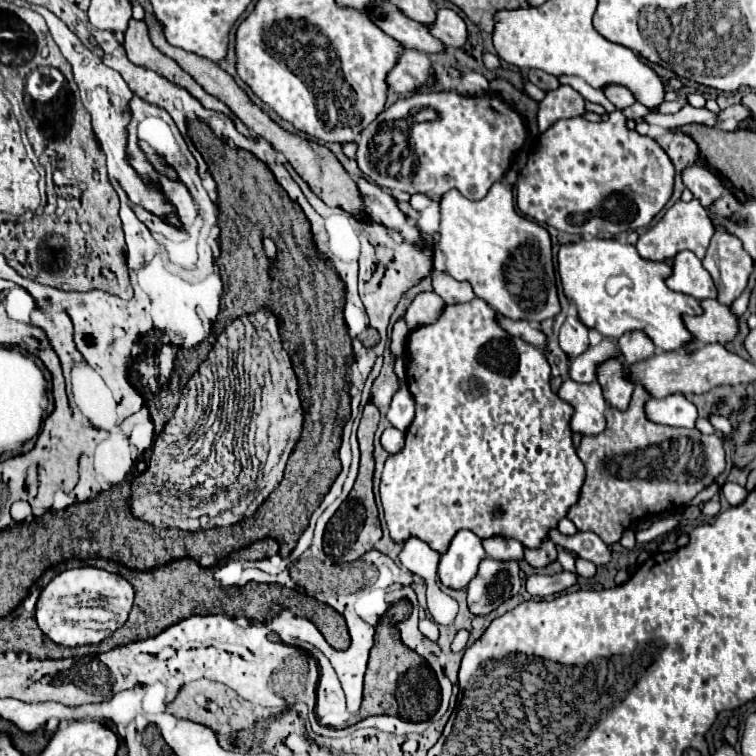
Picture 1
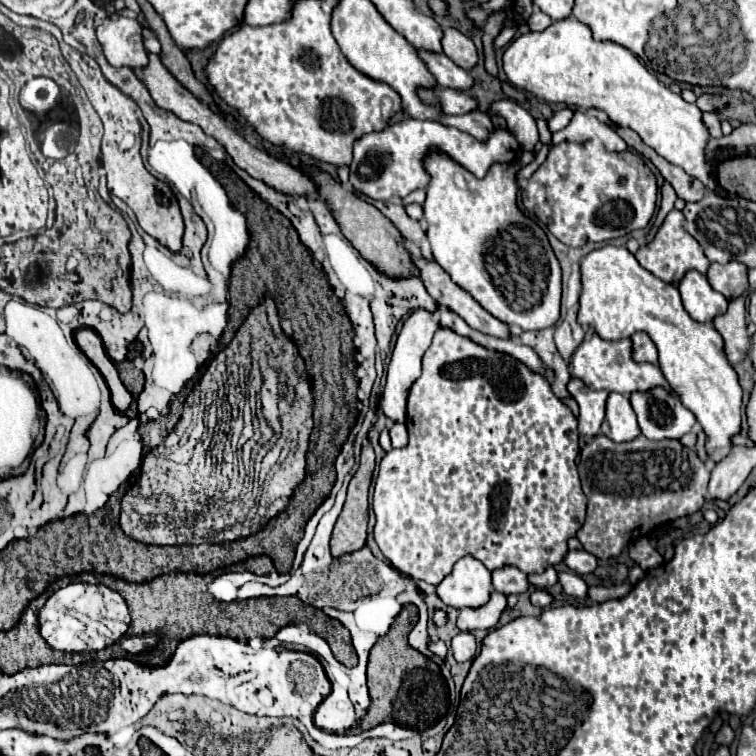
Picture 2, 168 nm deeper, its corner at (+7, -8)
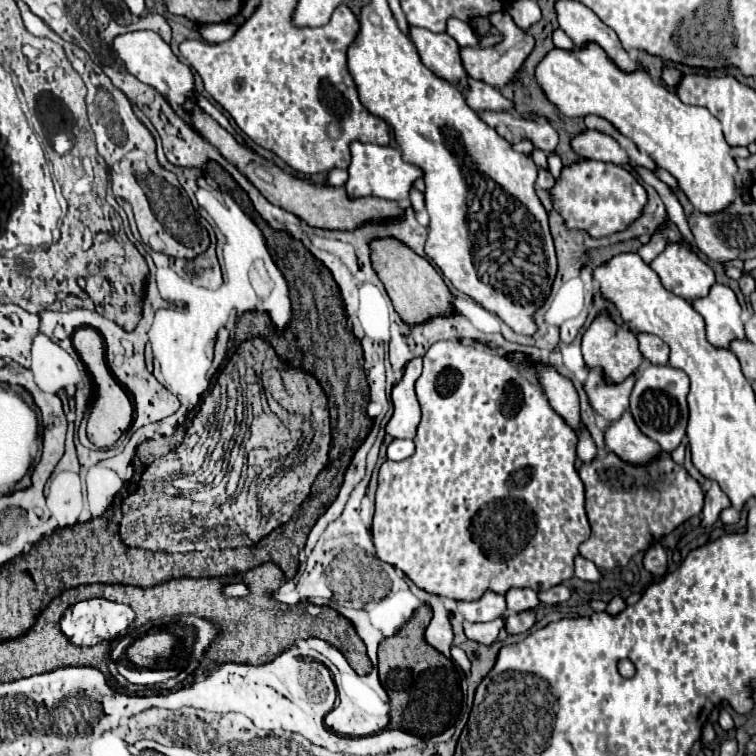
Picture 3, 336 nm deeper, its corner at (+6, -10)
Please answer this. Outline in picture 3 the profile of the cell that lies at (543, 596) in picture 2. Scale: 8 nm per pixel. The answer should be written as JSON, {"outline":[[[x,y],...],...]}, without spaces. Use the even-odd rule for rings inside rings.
{"outline":[[[523,612],[523,614],[509,614],[505,620],[505,630],[507,634],[521,634],[527,632],[535,624],[535,612]]]}

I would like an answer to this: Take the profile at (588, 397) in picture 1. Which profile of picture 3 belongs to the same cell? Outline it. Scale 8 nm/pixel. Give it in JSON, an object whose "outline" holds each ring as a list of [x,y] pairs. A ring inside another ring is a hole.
{"outline":[[[593,368],[585,382],[587,398],[597,416],[607,420],[609,424],[619,420],[629,410],[629,394],[635,386],[637,374],[631,374],[621,384],[607,384],[603,382],[603,370]]]}

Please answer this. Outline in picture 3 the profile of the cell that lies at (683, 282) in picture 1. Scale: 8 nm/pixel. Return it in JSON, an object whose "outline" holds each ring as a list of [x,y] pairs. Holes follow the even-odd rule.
{"outline":[[[715,284],[707,298],[693,302],[693,308],[705,318],[707,340],[715,348],[729,348],[733,340],[745,340],[741,304],[731,288]]]}

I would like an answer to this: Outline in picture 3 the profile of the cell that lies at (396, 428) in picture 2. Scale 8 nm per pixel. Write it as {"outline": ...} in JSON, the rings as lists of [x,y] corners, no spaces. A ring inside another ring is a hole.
{"outline":[[[393,440],[387,448],[387,456],[389,456],[389,460],[399,462],[399,460],[409,458],[413,454],[413,450],[415,450],[413,440]]]}

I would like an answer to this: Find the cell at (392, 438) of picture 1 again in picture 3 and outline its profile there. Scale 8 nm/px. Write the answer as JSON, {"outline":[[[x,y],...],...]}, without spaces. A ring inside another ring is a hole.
{"outline":[[[413,358],[407,364],[405,376],[393,388],[393,404],[395,412],[389,420],[385,431],[391,438],[415,438],[417,426],[421,422],[421,406],[415,394],[415,382],[421,376],[421,358]]]}

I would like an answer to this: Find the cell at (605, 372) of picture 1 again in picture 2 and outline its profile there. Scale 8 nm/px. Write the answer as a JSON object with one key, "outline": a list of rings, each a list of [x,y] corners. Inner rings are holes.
{"outline":[[[610,392],[606,400],[606,420],[602,424],[602,434],[614,442],[628,442],[640,434],[634,410],[626,396]]]}

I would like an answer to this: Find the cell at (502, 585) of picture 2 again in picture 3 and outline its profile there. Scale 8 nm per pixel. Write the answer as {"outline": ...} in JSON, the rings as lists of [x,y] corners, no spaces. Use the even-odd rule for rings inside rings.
{"outline":[[[509,590],[505,594],[509,612],[525,612],[535,610],[539,606],[539,598],[533,590]]]}

